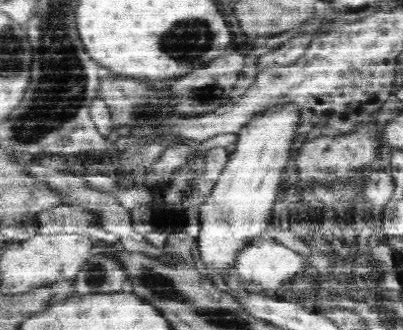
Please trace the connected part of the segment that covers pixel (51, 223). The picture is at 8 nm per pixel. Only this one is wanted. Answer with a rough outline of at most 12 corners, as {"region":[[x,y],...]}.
{"region":[[60,202],[37,216],[39,234],[90,236],[120,246],[114,234],[95,228],[89,211]]}

